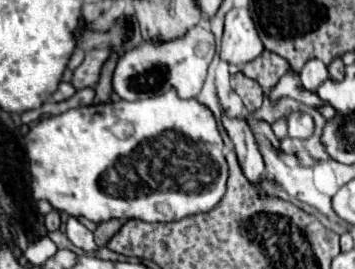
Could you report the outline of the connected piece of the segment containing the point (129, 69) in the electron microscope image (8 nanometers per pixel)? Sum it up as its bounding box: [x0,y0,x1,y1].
[113,25,215,101]

